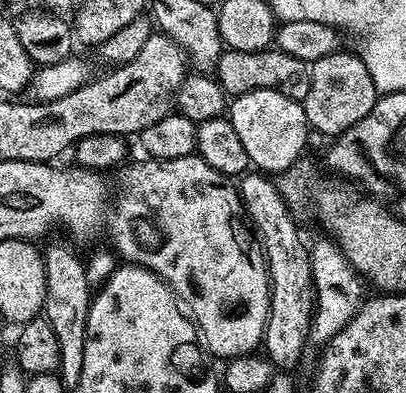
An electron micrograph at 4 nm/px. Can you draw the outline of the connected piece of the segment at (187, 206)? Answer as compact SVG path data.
M192 155L181 159L169 159L168 161L147 159L147 169L143 169L143 173L139 173L139 189L131 189L131 193L135 193L135 197L139 197L139 209L135 209L135 213L139 213L139 217L159 217L159 225L163 225L167 238L163 240L163 245L159 245L159 241L135 241L135 233L131 233L131 225L127 225L127 221L123 221L123 217L119 217L119 221L115 221L115 235L119 233L118 252L120 254L123 252L127 256L124 258L128 262L142 265L144 269L149 269L152 273L159 274L170 285L172 293L189 310L189 316L197 326L197 332L202 344L212 358L234 359L254 354L258 350L255 348L258 345L260 348L267 332L267 316L271 310L271 283L267 276L267 262L262 252L257 248L256 242L251 240L252 242L247 241L243 245L242 239L235 234L235 209L237 213L241 205L236 186L223 174L218 173L213 167L209 167L209 163L202 161L198 155Z

